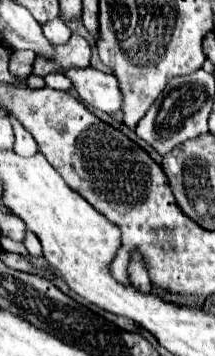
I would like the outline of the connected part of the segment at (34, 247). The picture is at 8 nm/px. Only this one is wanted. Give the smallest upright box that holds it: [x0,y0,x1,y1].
[24,229,42,257]

